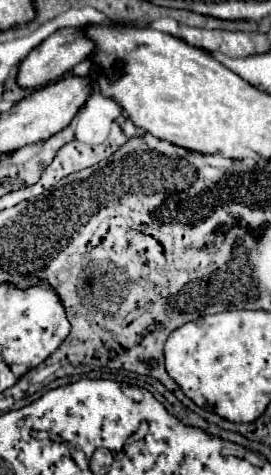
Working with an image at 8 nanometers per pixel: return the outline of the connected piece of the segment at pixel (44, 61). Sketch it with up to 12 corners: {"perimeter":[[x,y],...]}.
{"perimeter":[[86,26],[60,28],[18,70],[22,88],[42,88],[96,44]]}

